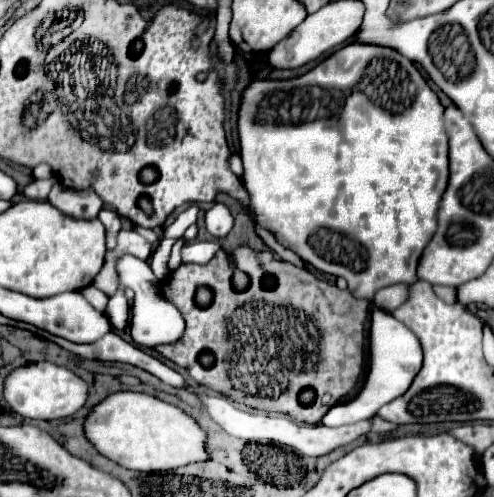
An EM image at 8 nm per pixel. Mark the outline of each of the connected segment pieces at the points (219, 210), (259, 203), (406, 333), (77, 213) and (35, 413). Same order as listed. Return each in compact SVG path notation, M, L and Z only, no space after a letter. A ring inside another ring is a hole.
M214 204L206 212L206 228L212 236L224 238L232 228L232 214L224 204Z
M348 44L348 48L340 48L330 58L320 62L314 70L304 76L292 80L260 80L254 78L248 90L244 92L244 100L240 106L238 118L238 134L242 146L242 162L244 162L244 186L250 194L252 208L256 212L256 220L262 228L270 230L280 244L294 250L304 262L312 264L316 270L342 276L348 282L348 290L356 298L368 298L376 294L376 290L392 284L414 284L418 282L416 266L422 256L422 250L434 236L434 228L438 228L438 204L442 192L448 184L448 136L444 126L444 106L440 104L436 92L428 86L418 68L390 48L368 46L368 44Z
M372 308L370 366L368 366L368 376L364 380L364 388L356 394L356 398L330 408L328 414L322 418L322 424L336 428L336 426L346 426L346 424L374 418L384 404L402 396L402 392L410 388L420 368L422 368L422 346L420 346L420 340L414 336L414 332L406 328L400 320L396 320L392 314L380 308Z
M56 184L48 196L48 202L54 204L58 210L62 210L68 216L74 218L96 218L102 210L104 202L100 196L96 196L94 190L72 190L64 188L62 184Z
M34 362L16 368L4 382L4 398L10 408L32 420L58 420L76 414L88 400L88 384L64 366L52 362Z

